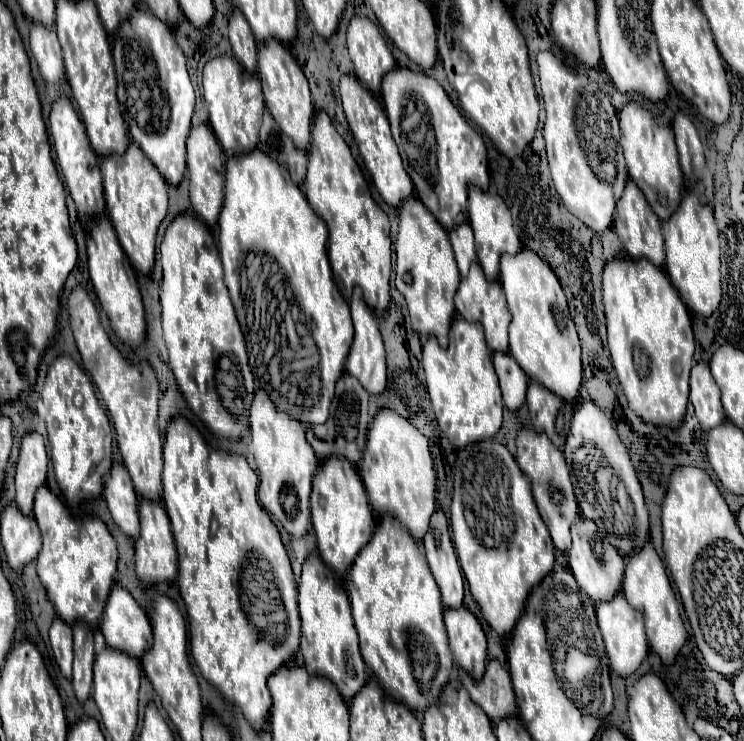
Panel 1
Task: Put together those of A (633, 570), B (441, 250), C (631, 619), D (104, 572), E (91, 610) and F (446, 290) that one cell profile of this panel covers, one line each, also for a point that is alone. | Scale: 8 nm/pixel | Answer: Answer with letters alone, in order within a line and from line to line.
A
B F
C
D E

